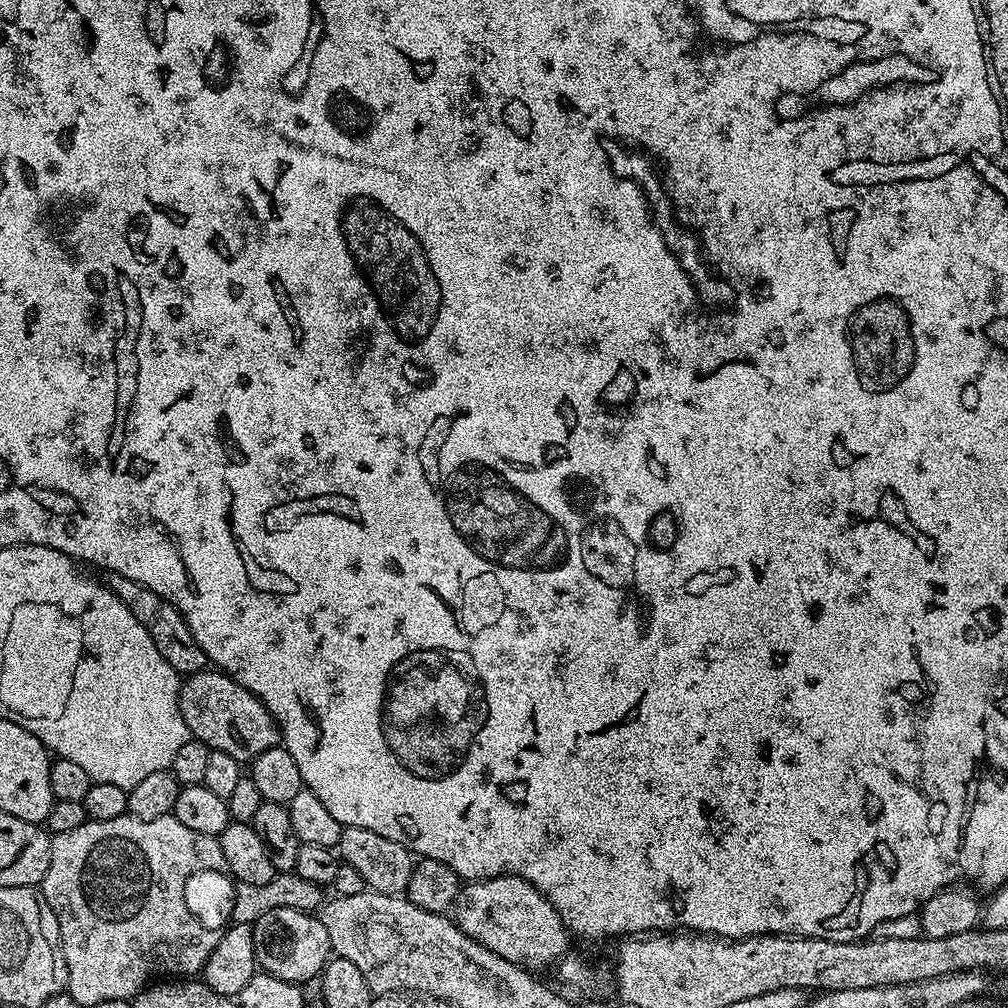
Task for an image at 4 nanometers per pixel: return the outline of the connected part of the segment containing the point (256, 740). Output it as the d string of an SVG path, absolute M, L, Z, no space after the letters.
M222 671L191 673L180 685L180 709L191 739L202 741L214 752L230 754L235 760L251 762L281 743L280 726L270 710Z

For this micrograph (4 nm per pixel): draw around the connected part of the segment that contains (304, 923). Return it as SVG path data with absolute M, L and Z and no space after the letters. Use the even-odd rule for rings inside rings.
M288 908L272 909L251 925L259 971L269 972L274 978L303 986L308 979L323 973L333 955L330 934L319 915L311 912Z

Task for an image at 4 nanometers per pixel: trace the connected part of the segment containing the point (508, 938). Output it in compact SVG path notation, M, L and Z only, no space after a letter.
M495 876L489 880L473 880L460 889L454 909L454 921L465 934L476 943L480 943L494 954L501 955L512 963L519 964L536 974L539 968L559 965L569 955L568 927L562 922L558 910L523 876Z

